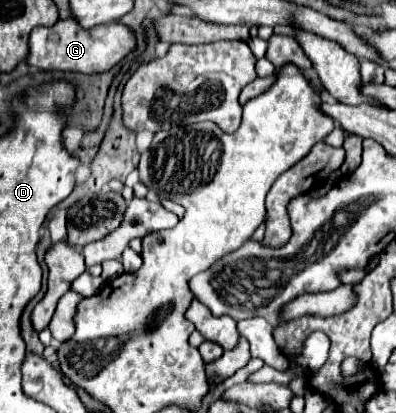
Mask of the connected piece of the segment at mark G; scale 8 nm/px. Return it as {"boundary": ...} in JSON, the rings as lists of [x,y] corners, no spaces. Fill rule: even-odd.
{"boundary":[[[69,17],[63,21],[57,21],[53,27],[35,27],[31,31],[29,39],[29,57],[27,63],[45,71],[73,71],[73,73],[105,73],[111,67],[115,67],[121,59],[125,59],[129,53],[137,49],[137,37],[135,33],[119,23],[107,23],[107,25],[97,25],[93,29],[83,29],[77,25],[77,19]]]}

